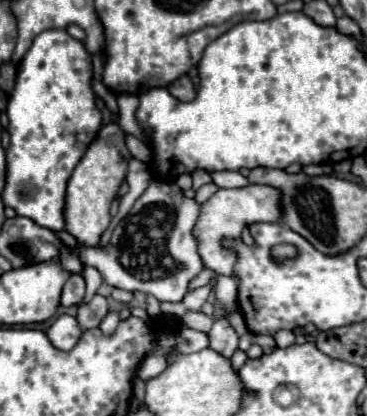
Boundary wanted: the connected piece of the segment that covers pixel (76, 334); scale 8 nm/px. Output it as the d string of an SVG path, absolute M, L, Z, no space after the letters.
M59 315L59 319L47 329L47 337L61 351L73 349L81 337L81 329L79 329L77 319L71 315Z

